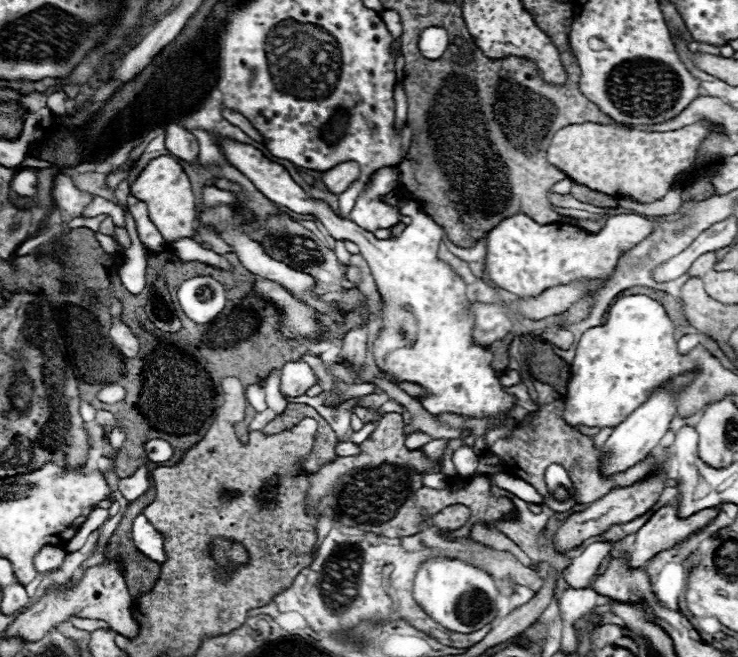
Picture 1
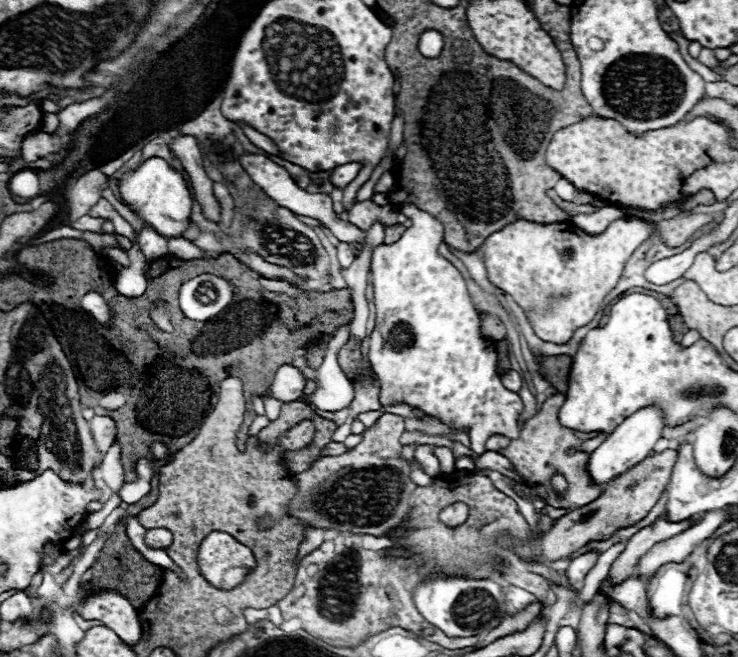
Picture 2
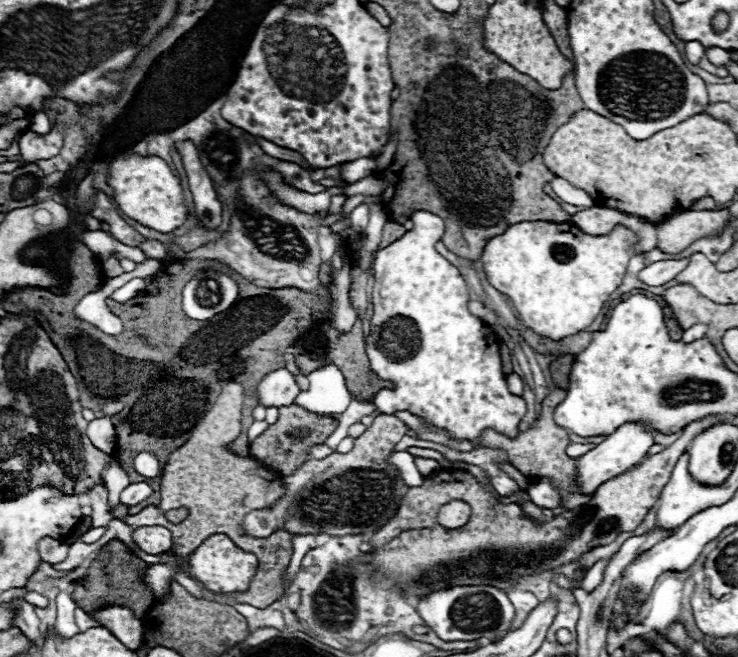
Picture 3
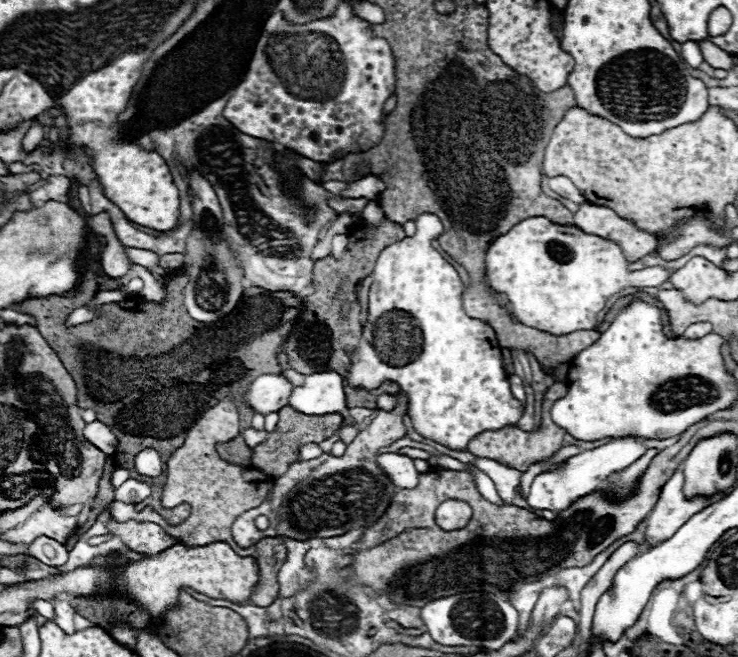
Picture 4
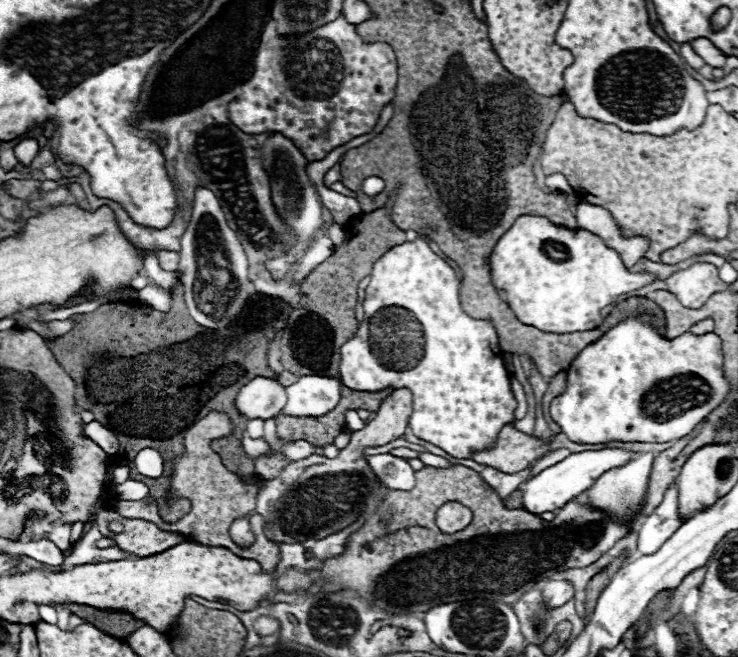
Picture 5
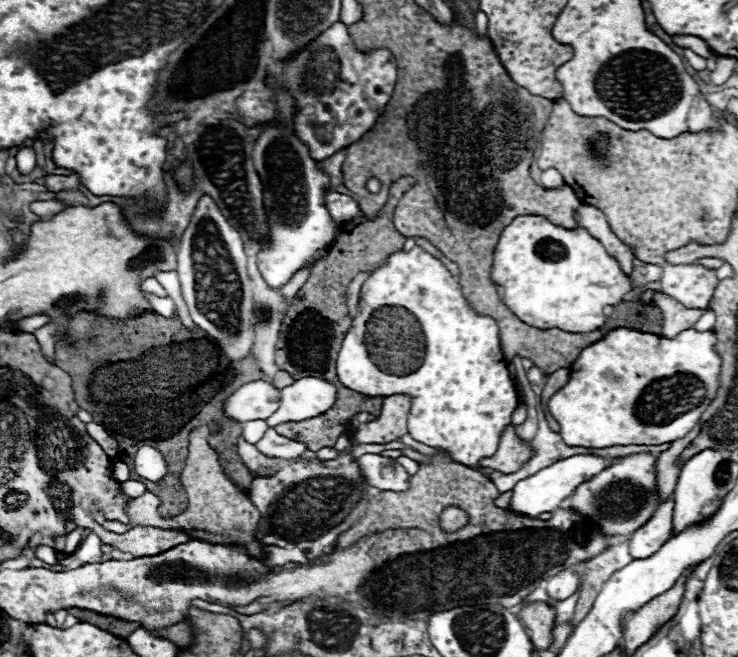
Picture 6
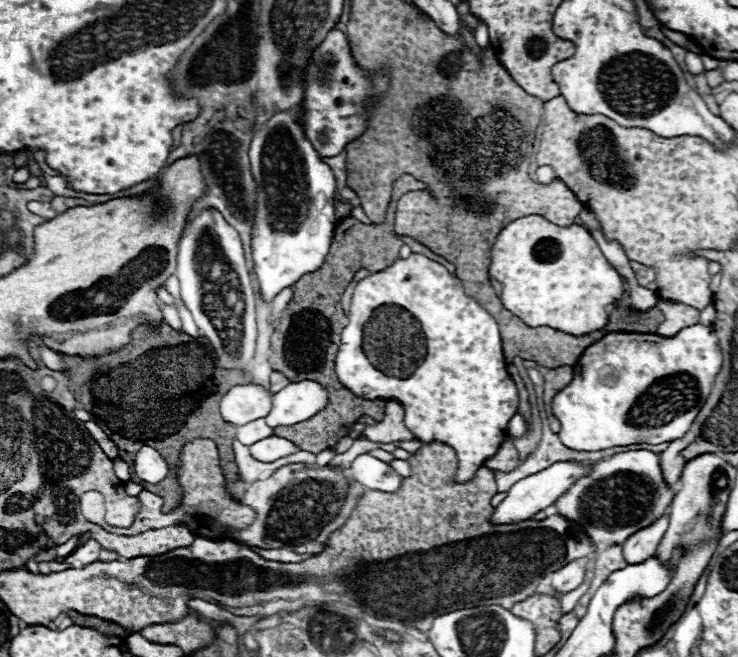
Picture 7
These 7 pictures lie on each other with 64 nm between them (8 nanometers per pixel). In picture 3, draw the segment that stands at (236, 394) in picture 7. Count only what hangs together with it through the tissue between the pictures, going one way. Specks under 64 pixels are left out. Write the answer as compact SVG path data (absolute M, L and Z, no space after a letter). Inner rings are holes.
M286 368L270 372L258 384L258 400L262 406L290 406L300 394L300 386L294 380L294 374Z

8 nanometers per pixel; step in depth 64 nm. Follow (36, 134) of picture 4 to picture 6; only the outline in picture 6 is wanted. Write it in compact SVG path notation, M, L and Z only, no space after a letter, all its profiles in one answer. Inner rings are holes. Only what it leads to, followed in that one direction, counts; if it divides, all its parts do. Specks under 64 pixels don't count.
M22 146L18 150L18 154L20 154L20 168L18 170L22 174L30 174L32 168L36 166L36 152L34 152L34 148L32 146Z

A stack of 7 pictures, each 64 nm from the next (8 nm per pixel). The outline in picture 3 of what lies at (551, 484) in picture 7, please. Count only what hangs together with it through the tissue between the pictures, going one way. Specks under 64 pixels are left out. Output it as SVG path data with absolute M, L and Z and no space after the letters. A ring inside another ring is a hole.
M626 422L622 424L614 434L610 434L602 444L598 444L594 450L586 452L578 458L578 488L580 492L594 492L600 484L606 480L612 480L614 476L630 470L632 466L640 464L642 458L646 458L650 446L654 444L654 432L650 432L640 422ZM536 480L530 488L528 488L530 500L542 508L550 508L556 510L560 504L560 496L558 490L548 482L548 480Z

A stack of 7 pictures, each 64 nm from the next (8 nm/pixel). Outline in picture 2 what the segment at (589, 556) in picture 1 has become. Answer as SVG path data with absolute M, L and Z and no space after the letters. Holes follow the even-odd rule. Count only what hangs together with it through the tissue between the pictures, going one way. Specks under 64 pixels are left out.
M586 552L586 554L582 554L582 556L578 556L578 558L572 560L570 568L566 570L566 576L568 576L568 582L570 582L576 590L580 590L580 588L584 586L584 578L586 578L586 574L592 570L592 566L596 564L598 556L600 556L598 552Z

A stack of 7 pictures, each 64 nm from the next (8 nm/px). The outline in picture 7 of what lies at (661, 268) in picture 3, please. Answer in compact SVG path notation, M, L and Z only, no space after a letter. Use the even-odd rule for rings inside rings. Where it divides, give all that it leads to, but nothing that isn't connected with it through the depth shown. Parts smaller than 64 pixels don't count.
M536 214L514 220L498 234L492 248L490 276L502 284L500 300L504 308L514 312L514 316L518 316L524 324L532 328L558 328L560 332L570 332L572 336L584 336L586 332L594 332L594 328L604 328L608 322L608 316L604 316L604 306L616 304L624 294L624 278L604 258L600 246L584 226L572 224L564 228Z

